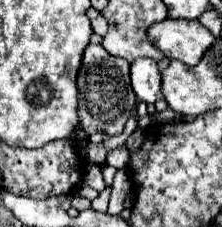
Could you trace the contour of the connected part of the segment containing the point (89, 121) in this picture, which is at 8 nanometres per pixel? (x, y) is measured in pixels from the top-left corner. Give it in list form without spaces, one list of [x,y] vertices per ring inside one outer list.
[[[89,44],[85,48],[81,68],[77,74],[77,88],[79,88],[77,112],[81,118],[83,130],[87,130],[87,134],[95,134],[95,132],[105,132],[107,136],[121,134],[131,114],[131,108],[137,102],[135,92],[131,90],[129,62],[105,52],[101,44]]]

